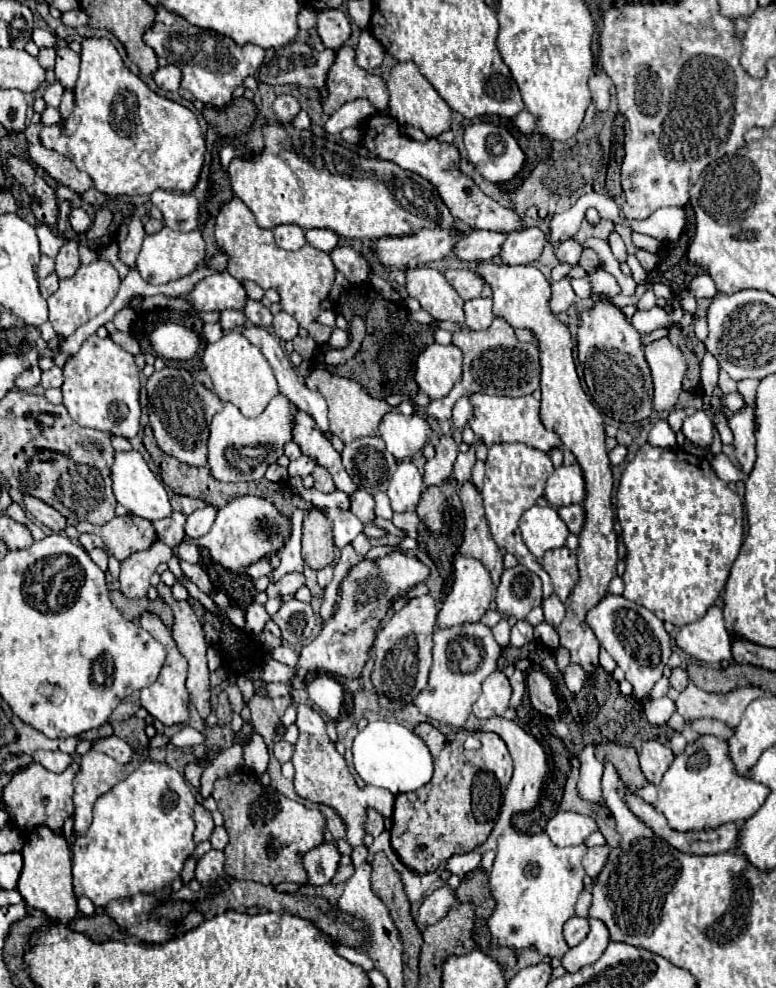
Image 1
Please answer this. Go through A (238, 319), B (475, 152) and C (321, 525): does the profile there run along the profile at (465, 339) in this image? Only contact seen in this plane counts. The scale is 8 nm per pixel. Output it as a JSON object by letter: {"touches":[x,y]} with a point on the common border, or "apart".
{"A":"apart","B":"apart","C":"apart"}

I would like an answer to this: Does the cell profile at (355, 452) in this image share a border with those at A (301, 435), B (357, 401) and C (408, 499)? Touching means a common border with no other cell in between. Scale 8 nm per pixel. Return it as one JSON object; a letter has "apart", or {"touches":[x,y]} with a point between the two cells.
{"A":{"touches":[347,472]},"B":{"touches":[360,437]},"C":{"touches":[391,476]}}

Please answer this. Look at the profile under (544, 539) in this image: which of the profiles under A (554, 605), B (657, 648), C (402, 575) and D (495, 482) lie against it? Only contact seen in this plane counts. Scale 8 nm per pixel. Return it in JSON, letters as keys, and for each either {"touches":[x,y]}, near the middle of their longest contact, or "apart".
{"A":"apart","B":"apart","C":"apart","D":{"touches":[522,537]}}

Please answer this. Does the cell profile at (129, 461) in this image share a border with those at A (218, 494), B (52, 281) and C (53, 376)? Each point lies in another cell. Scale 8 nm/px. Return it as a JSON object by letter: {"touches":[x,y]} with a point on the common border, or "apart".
{"A":{"touches":[166,486]},"B":"apart","C":"apart"}

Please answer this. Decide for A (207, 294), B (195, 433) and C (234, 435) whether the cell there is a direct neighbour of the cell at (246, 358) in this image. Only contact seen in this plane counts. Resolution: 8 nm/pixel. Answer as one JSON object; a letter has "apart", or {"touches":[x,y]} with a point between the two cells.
{"A":"apart","B":{"touches":[216,395]},"C":{"touches":[246,415]}}

